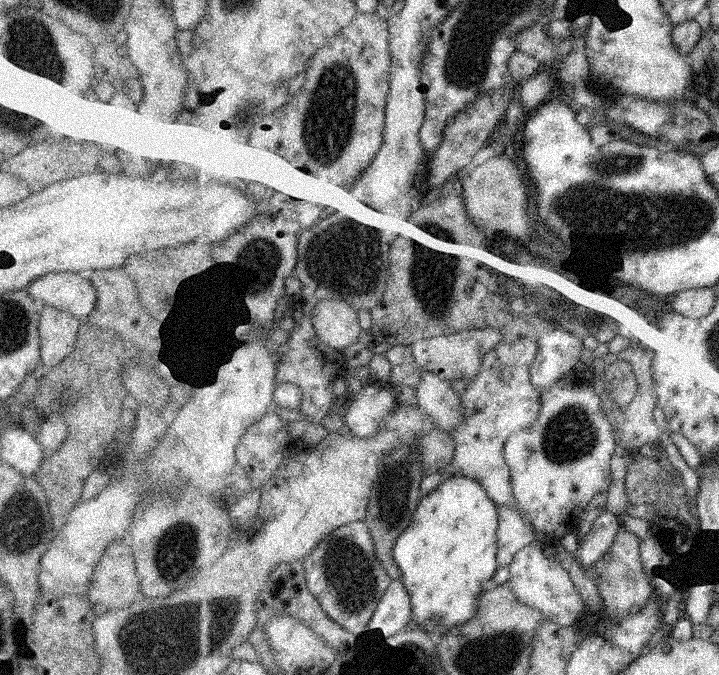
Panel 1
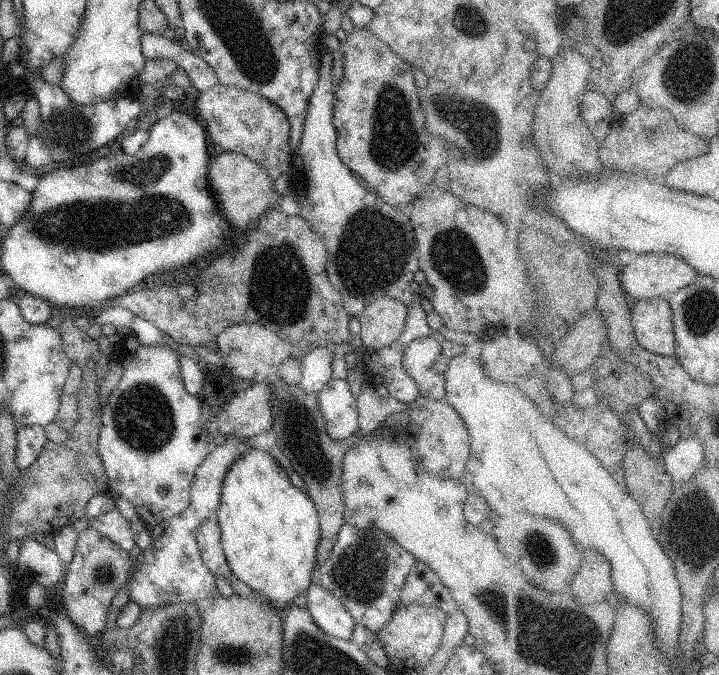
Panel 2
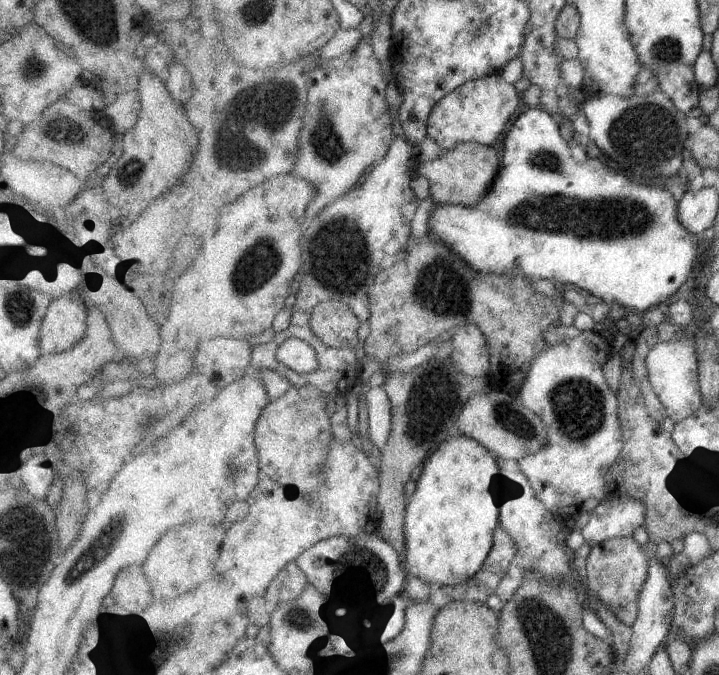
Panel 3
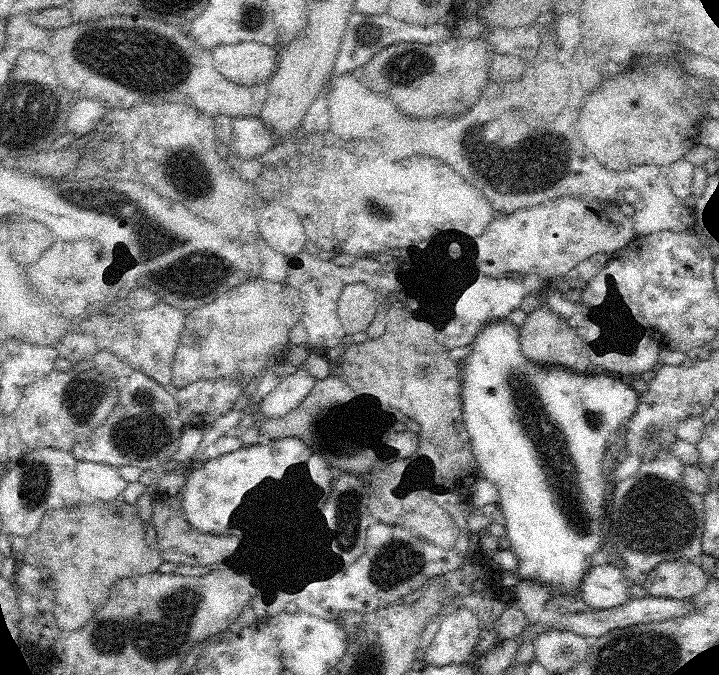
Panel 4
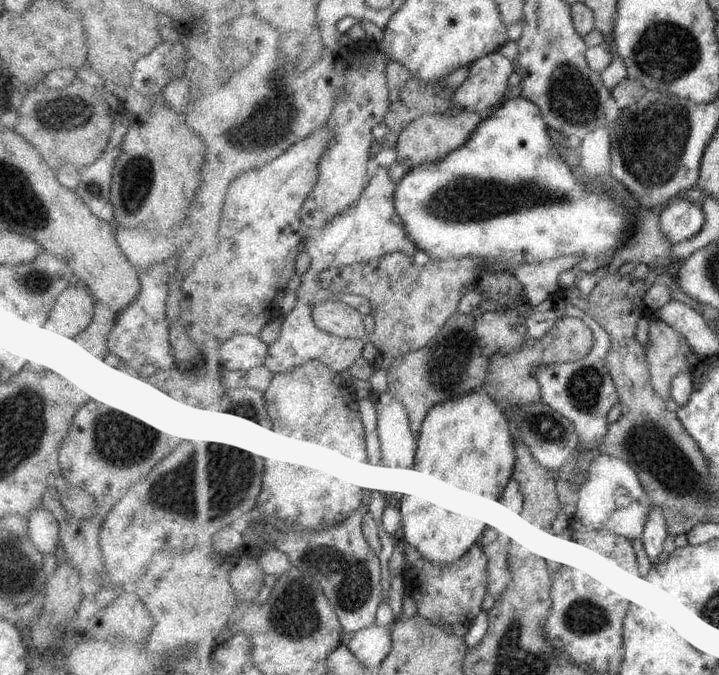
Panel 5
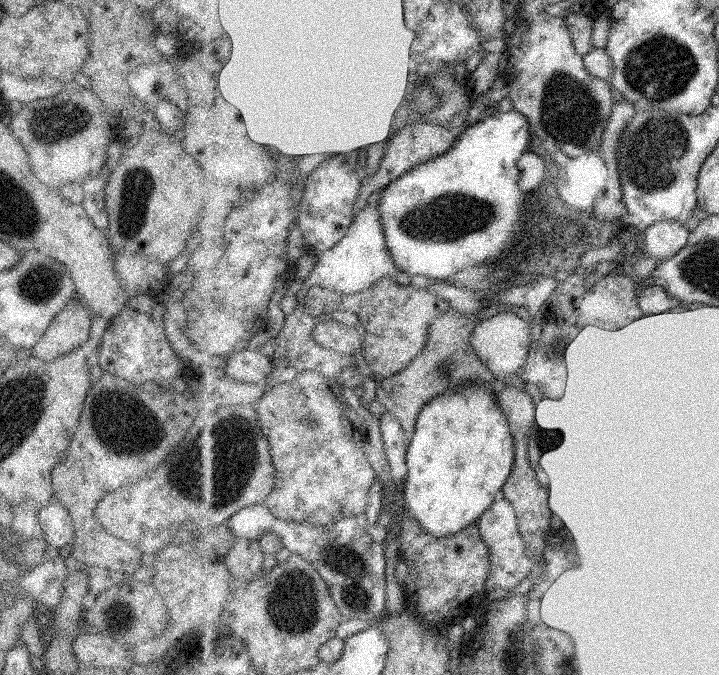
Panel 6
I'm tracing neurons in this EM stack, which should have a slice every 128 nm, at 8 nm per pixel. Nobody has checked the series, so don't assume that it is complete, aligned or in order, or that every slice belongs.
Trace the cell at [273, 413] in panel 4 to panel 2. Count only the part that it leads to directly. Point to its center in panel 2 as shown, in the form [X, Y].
[337, 408]

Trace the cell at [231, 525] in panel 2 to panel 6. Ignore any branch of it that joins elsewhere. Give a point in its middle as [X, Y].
[463, 453]

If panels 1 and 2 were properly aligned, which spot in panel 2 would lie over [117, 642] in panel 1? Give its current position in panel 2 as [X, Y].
[598, 635]

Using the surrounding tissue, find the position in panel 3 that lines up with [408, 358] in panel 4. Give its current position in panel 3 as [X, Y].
[398, 302]

